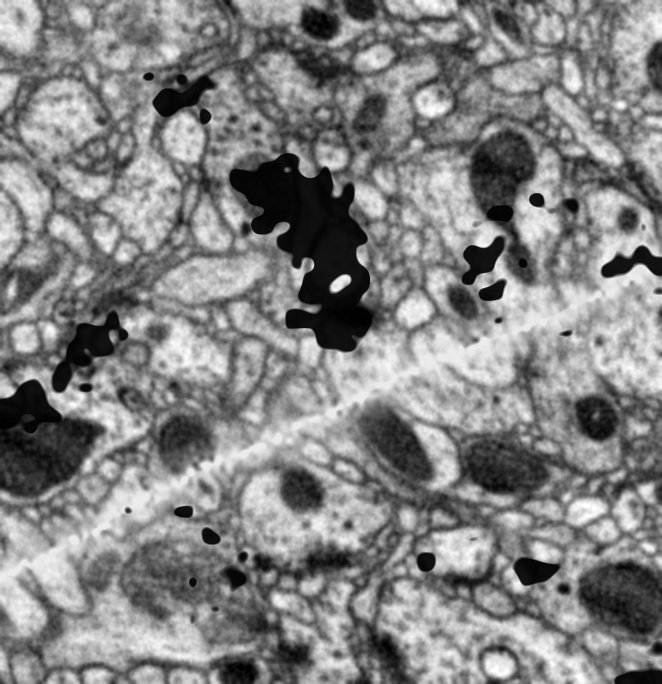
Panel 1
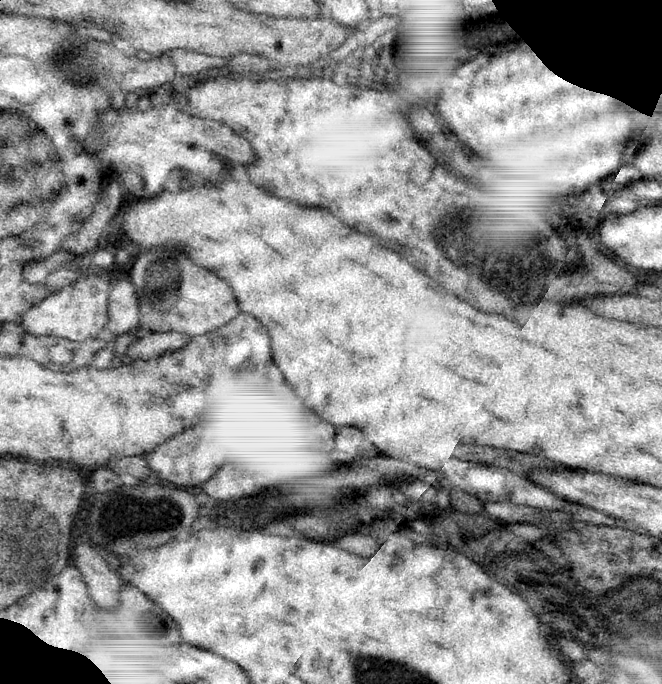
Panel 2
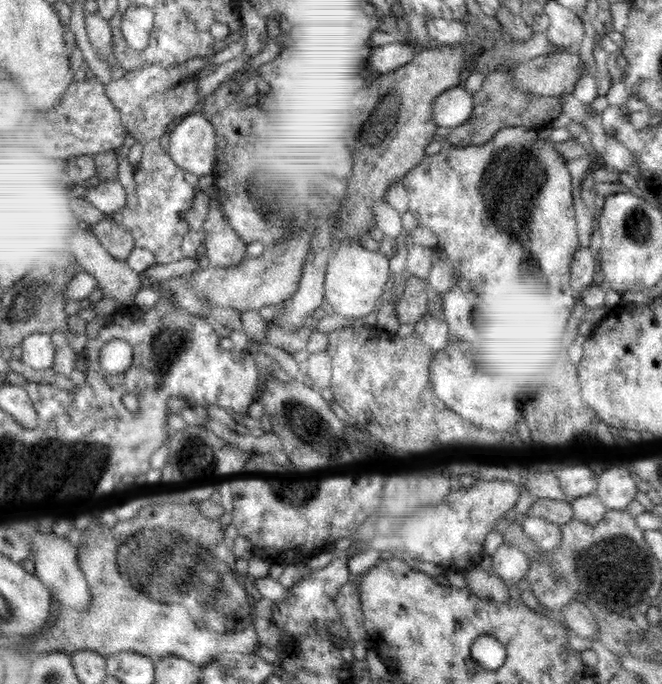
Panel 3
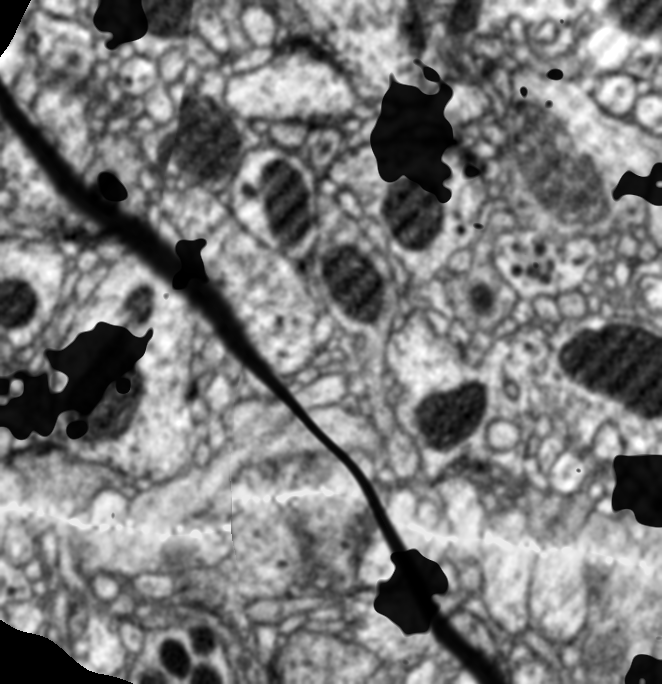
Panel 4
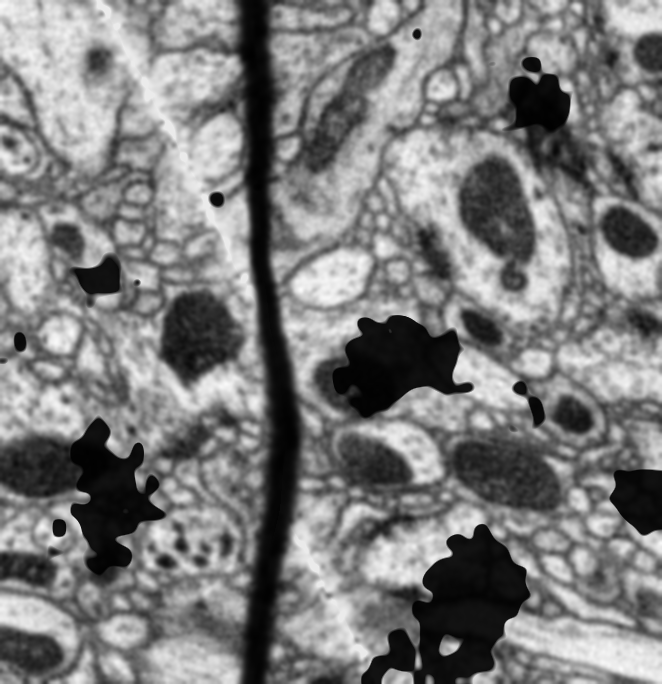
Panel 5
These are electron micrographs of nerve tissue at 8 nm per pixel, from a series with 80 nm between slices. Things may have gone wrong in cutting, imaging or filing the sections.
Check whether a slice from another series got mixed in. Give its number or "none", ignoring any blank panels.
2

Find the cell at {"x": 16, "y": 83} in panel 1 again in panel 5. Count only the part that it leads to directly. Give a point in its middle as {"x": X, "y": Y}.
{"x": 8, "y": 100}

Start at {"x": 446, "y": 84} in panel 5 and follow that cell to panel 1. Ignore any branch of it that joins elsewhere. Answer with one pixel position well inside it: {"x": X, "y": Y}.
{"x": 433, "y": 101}

